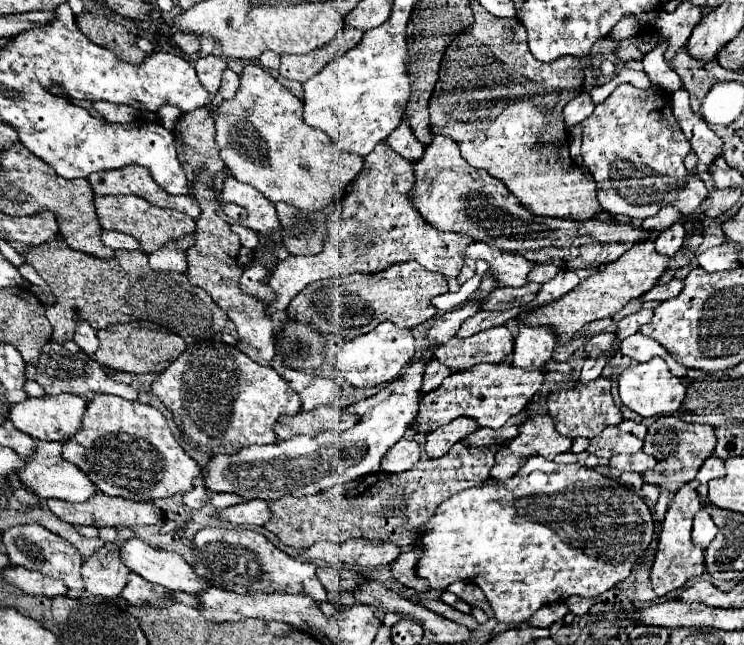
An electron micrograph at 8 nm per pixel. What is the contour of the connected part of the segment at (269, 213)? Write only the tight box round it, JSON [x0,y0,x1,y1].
[221,177,279,231]

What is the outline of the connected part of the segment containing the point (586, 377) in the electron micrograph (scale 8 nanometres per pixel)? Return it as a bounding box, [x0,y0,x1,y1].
[579,351,615,383]

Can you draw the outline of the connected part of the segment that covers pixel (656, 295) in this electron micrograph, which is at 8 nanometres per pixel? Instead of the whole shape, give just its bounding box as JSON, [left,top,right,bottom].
[641,279,683,301]

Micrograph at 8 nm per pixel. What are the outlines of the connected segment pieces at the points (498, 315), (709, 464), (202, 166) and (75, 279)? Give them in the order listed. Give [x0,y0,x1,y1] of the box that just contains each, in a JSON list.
[[457,309,521,337],[697,453,725,483],[173,107,225,177],[23,239,227,343]]

